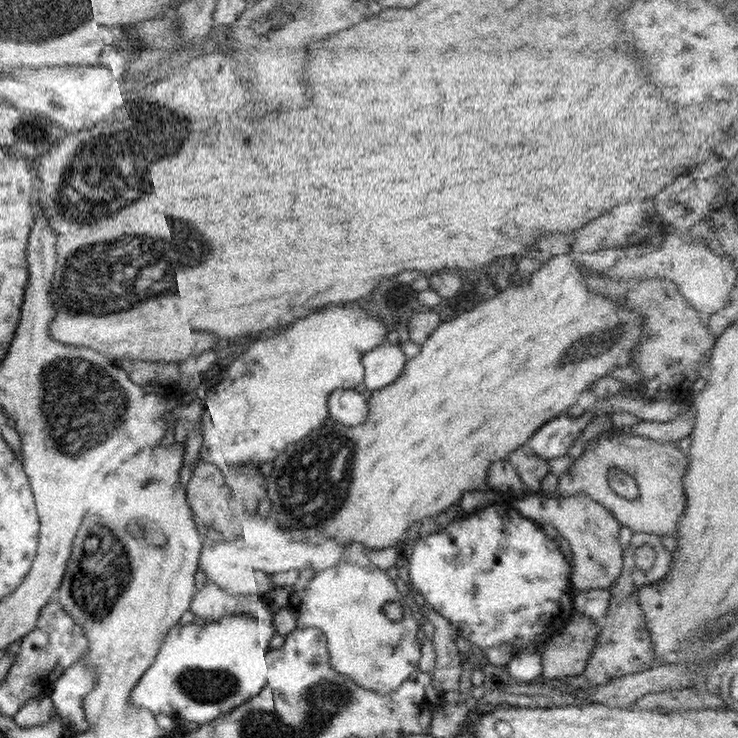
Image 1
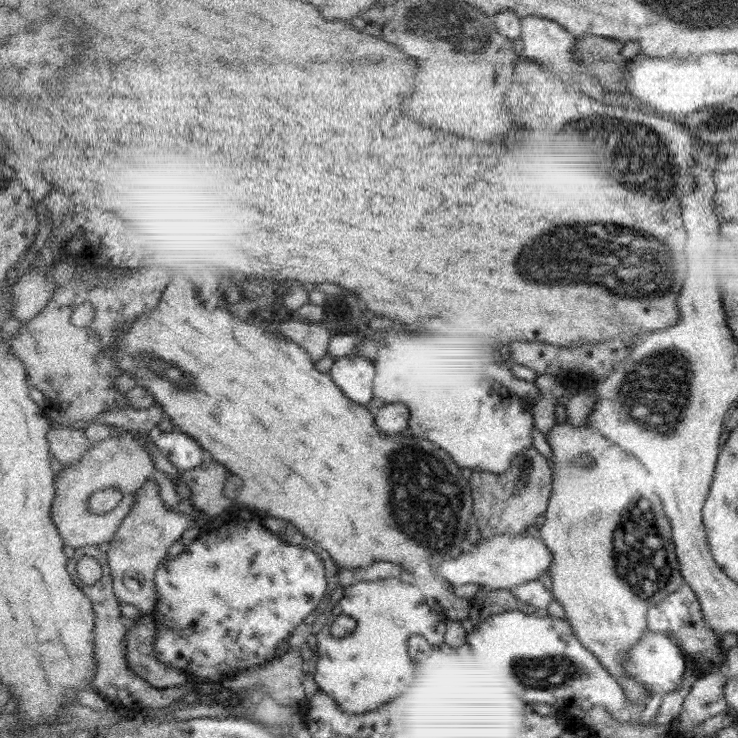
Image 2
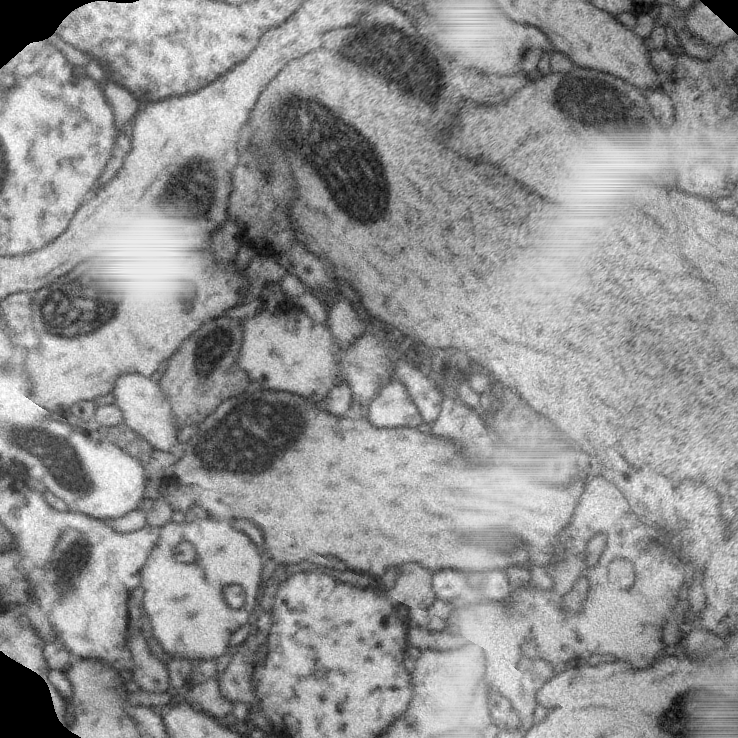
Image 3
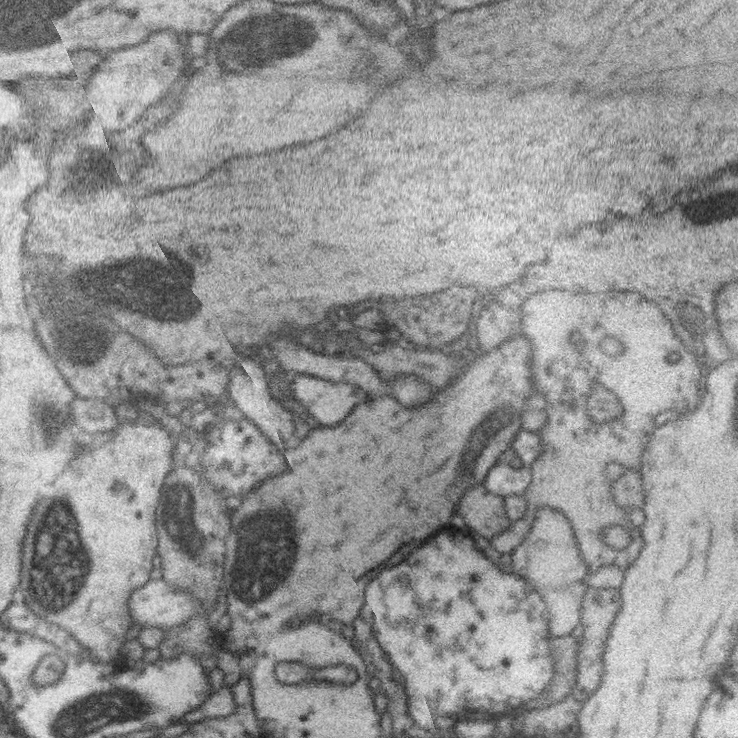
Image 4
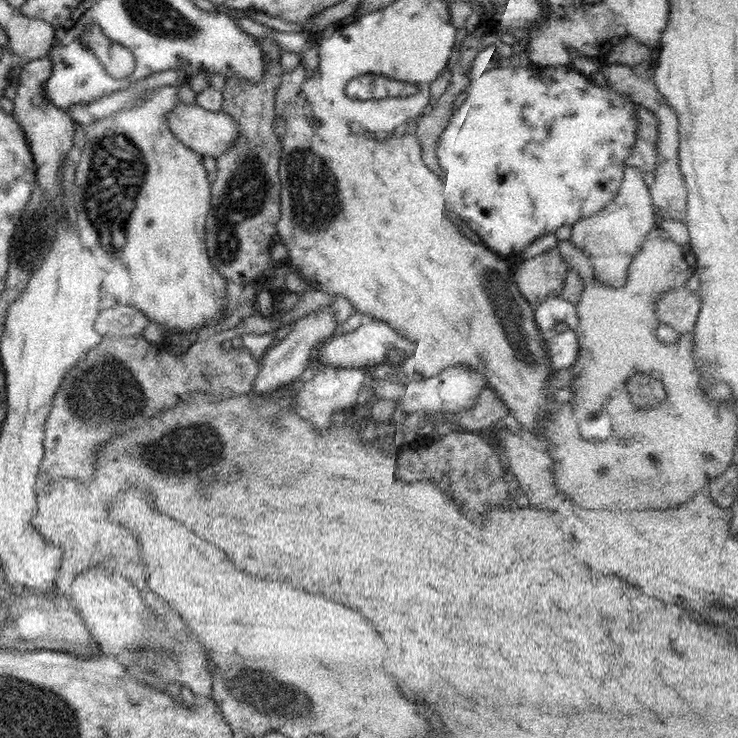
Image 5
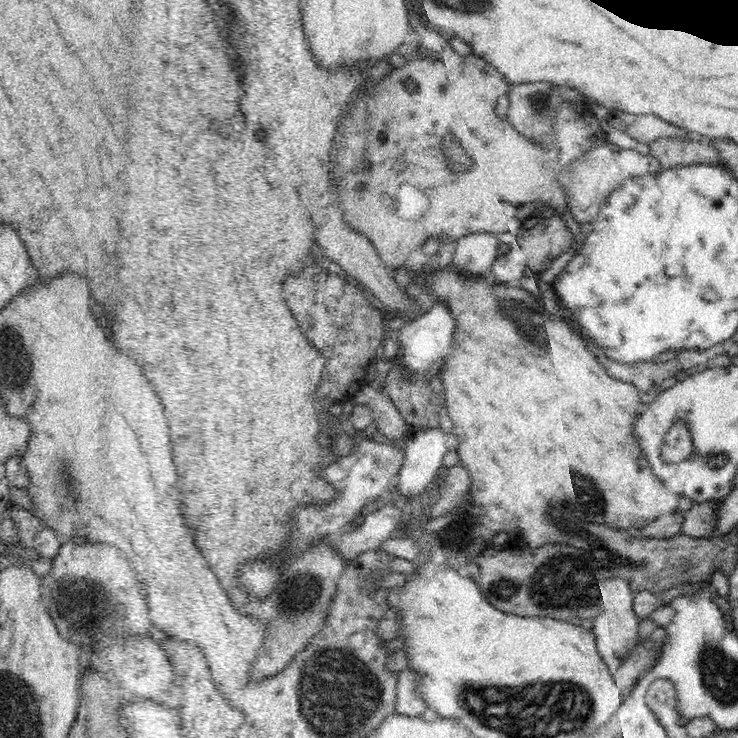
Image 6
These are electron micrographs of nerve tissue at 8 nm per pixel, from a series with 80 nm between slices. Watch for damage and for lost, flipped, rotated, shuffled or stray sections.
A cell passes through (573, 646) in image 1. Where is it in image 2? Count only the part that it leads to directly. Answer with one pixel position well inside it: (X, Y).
(139, 640)

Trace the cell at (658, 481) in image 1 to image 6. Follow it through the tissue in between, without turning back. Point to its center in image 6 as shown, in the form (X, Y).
(418, 105)

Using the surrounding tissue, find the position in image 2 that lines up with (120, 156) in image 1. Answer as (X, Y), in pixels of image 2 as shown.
(620, 143)

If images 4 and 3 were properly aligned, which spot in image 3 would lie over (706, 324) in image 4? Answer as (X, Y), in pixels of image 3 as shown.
(701, 626)

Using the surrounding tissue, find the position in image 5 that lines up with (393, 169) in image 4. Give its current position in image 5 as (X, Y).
(405, 607)

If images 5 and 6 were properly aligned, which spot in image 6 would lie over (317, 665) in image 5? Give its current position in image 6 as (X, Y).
(103, 441)

